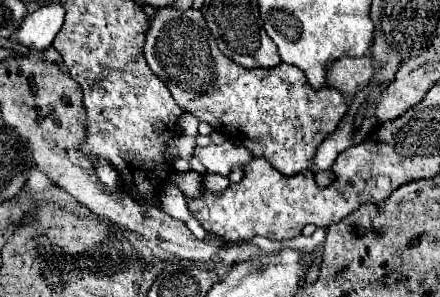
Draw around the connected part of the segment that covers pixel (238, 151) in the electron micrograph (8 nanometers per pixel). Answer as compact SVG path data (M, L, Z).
M223 142L223 144L213 144L207 148L197 146L195 156L203 162L207 172L217 172L221 176L229 176L233 166L247 166L253 156L245 146L233 144L233 142Z

